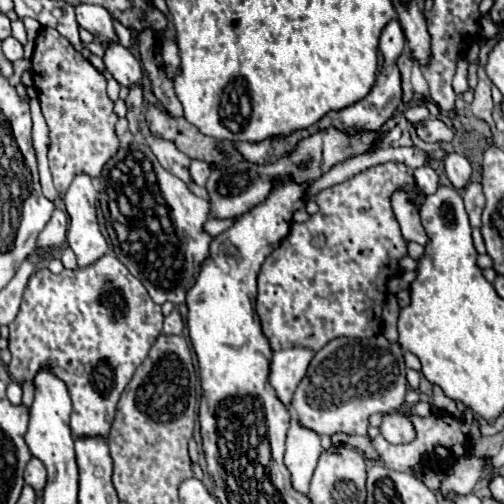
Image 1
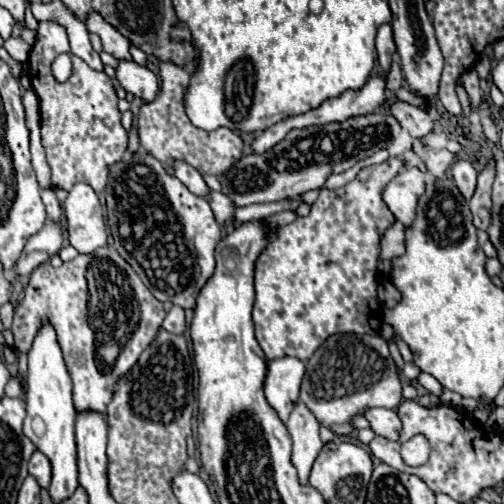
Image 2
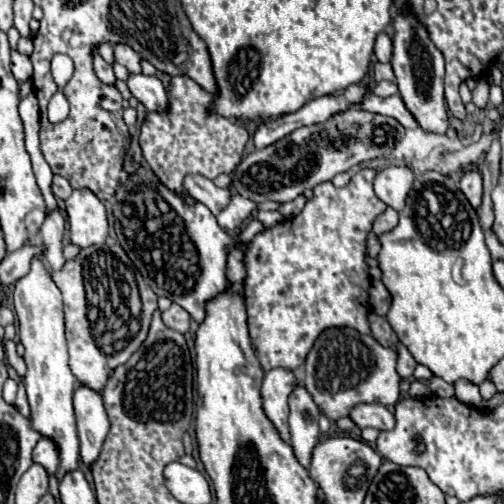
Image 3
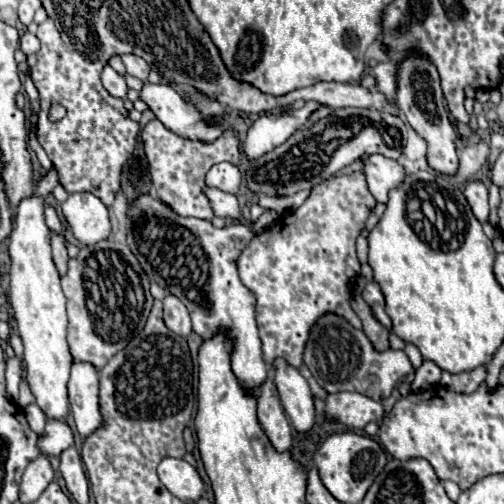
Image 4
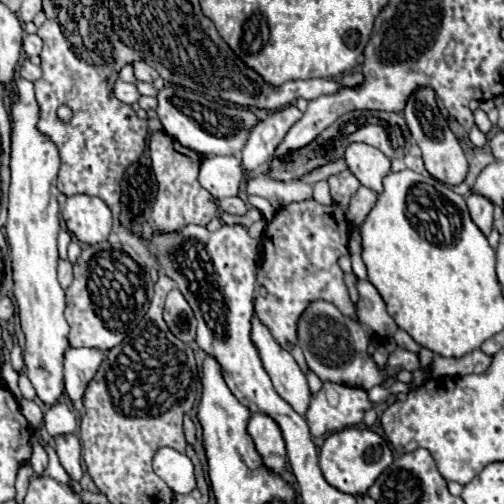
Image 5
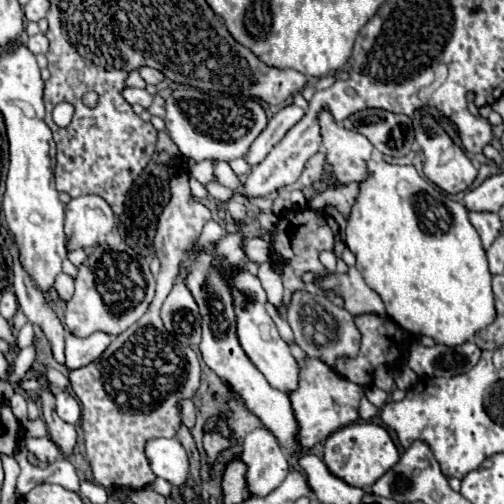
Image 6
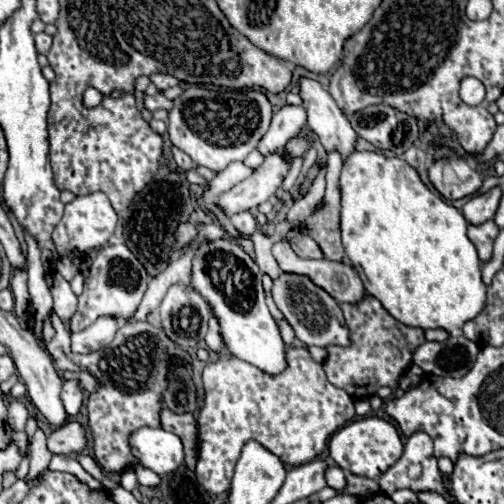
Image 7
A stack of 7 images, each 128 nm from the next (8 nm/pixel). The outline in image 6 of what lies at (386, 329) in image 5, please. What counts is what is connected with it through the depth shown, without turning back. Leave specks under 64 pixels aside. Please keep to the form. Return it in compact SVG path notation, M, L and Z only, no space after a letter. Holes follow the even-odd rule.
M352 266L348 274L330 274L320 282L324 288L332 288L340 292L344 298L344 308L352 316L362 316L362 314L376 314L376 316L386 316L384 302L380 296L364 282L362 274Z

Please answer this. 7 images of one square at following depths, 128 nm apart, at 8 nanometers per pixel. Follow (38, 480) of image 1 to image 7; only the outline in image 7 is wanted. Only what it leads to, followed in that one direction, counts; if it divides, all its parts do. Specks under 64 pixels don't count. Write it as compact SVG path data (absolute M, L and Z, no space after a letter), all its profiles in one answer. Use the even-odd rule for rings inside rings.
M64 382L62 386L62 402L70 418L78 416L78 410L82 406L82 390L78 388L76 382Z

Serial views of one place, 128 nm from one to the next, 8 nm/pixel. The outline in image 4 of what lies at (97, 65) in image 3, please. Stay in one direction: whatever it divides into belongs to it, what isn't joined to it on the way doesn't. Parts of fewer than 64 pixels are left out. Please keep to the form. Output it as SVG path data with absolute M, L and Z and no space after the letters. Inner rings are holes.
M108 64L104 66L104 70L102 70L102 84L104 84L104 88L112 94L112 96L118 96L118 98L124 98L126 96L126 90L128 90L128 86L126 86L126 82L124 82L124 78L116 72L116 70L112 70Z

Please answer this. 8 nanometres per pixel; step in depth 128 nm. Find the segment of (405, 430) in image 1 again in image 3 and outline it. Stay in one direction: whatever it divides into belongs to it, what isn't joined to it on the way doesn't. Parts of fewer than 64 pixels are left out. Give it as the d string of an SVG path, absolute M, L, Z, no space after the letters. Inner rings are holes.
M358 404L350 418L356 422L358 428L376 428L376 430L392 430L396 426L394 414L382 404Z

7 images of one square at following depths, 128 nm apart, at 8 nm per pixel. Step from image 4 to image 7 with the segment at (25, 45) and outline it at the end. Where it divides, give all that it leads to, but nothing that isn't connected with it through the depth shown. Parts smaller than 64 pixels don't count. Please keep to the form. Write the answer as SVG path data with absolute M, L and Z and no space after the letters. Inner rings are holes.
M40 32L40 34L34 36L34 40L36 40L36 50L38 50L38 54L48 54L48 50L50 50L50 46L52 46L52 36L48 36L46 32Z

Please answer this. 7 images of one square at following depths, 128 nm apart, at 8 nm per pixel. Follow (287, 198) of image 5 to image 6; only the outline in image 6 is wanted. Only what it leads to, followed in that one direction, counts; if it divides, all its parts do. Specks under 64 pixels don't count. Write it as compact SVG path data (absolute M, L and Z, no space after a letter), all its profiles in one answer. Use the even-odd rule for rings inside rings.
M218 162L216 164L216 180L222 184L222 186L228 186L232 190L238 190L238 188L244 188L244 184L238 180L238 176L228 168L226 162ZM356 182L342 186L342 188L334 188L334 184L330 184L324 192L316 193L312 198L308 198L308 204L316 211L321 211L324 206L332 204L338 208L340 213L349 215L359 192L360 184L356 184Z

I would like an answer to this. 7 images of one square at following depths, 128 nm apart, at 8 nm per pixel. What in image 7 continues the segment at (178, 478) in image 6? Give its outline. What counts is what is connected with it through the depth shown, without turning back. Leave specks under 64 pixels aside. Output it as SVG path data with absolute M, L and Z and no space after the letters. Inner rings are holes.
M140 428L132 434L132 454L142 466L156 474L170 474L184 462L182 442L176 434L162 428Z

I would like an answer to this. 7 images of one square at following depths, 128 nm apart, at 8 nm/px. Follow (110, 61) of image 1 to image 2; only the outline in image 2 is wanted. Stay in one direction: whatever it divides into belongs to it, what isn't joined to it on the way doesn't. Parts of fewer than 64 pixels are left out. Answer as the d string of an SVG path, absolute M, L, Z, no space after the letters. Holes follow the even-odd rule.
M120 60L116 68L116 80L122 84L126 92L140 96L144 102L154 100L158 92L156 76L146 68L136 64L134 60Z

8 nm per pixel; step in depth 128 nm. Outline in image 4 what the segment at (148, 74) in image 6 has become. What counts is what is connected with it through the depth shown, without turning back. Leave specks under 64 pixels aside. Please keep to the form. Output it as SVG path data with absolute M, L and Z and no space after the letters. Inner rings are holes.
M124 54L124 56L122 56L122 62L124 62L128 74L132 74L132 76L140 78L142 82L146 82L150 68L148 68L148 64L146 64L142 58L138 58L138 56L134 56L134 54Z

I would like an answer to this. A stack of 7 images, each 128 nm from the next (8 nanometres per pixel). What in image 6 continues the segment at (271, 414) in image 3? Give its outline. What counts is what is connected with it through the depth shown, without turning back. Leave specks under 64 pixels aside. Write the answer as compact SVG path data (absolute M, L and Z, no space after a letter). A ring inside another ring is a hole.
M264 426L246 434L242 460L248 464L248 490L252 496L270 494L290 472L278 440Z

